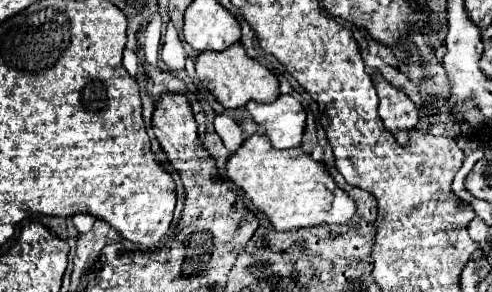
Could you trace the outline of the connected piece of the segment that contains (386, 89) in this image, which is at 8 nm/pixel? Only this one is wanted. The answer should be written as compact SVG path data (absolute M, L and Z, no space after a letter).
M376 75L376 91L380 97L380 119L384 127L388 127L400 145L408 143L408 131L418 125L418 109L416 105L390 83L386 83L380 75Z

